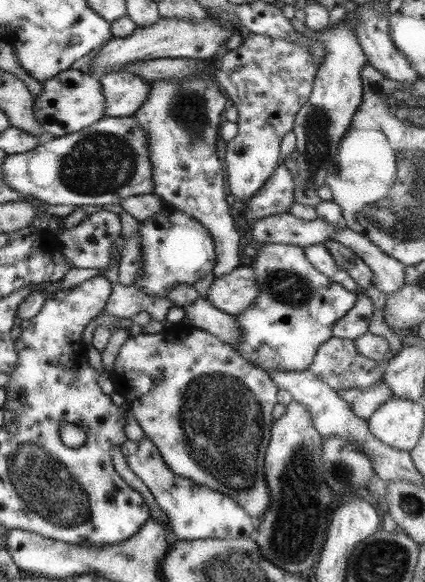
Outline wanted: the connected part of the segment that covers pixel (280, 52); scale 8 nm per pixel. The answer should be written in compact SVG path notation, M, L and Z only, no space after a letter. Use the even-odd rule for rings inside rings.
M242 31L240 47L214 62L214 77L237 109L236 136L227 141L224 155L226 187L231 200L246 204L279 163L282 137L294 125L296 112L307 103L318 65L303 47L289 41Z

